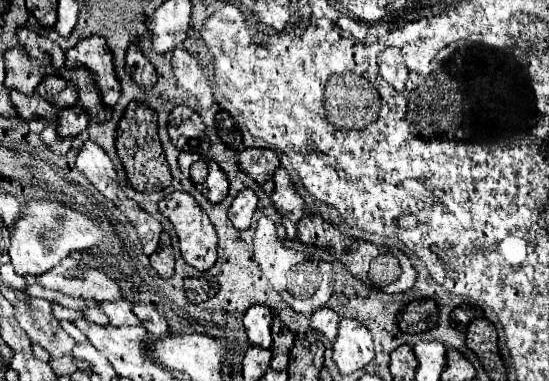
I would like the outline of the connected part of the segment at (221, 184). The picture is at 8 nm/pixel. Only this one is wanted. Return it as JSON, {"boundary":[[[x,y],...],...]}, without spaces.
{"boundary":[[[210,159],[206,162],[208,164],[208,176],[204,183],[197,186],[197,188],[208,197],[208,201],[218,203],[218,201],[222,201],[226,197],[226,195],[220,195],[220,193],[228,193],[229,183],[216,162]]]}

